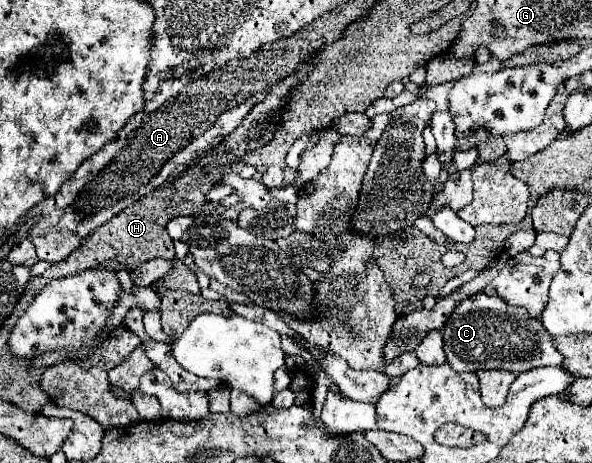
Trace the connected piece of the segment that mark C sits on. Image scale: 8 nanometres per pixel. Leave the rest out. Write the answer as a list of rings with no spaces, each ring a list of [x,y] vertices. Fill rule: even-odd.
[[[484,293],[470,295],[456,305],[446,319],[442,337],[446,361],[458,373],[480,369],[506,369],[520,373],[534,367],[562,365],[562,355],[556,351],[552,335],[548,335],[540,319],[530,319],[524,309],[510,307],[500,297],[488,297]]]

